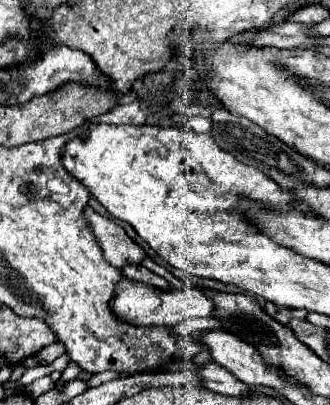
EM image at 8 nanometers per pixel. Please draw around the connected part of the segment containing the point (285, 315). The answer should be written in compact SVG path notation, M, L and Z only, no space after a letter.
M271 301L265 303L265 313L269 313L273 319L277 319L283 325L287 325L289 319L293 319L293 317L297 317L297 319L305 319L307 317L307 311L303 311L303 309L285 309L285 307L277 309Z

